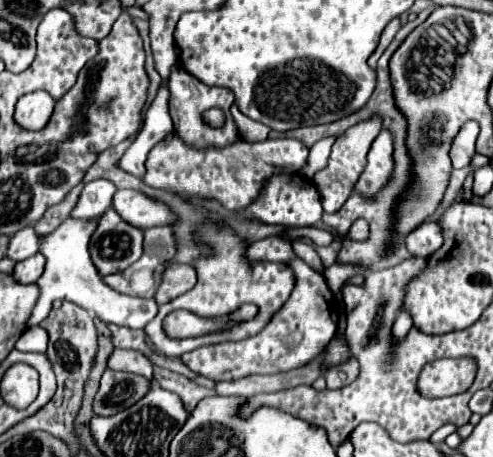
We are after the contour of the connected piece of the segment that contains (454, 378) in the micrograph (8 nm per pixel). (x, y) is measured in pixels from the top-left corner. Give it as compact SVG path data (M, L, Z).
M437 359L419 373L419 391L423 397L451 397L467 391L475 379L475 359Z

